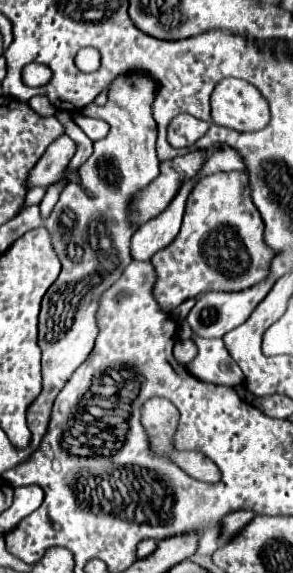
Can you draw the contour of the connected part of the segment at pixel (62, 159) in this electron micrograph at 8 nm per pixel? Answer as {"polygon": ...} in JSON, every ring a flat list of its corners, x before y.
{"polygon":[[61,135,49,149,43,153,41,161,29,171,29,189,33,187,47,187,63,177,71,157,75,155,75,143,69,135]]}

